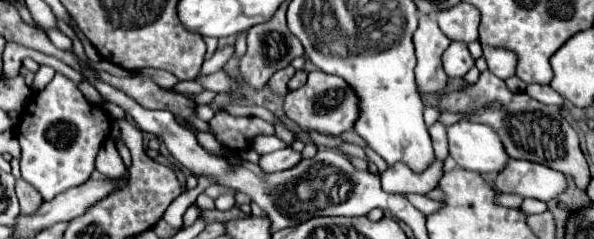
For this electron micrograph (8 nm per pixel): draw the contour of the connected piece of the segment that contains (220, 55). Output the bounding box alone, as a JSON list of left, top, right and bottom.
[198,47,234,77]

